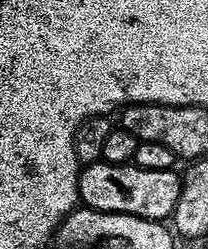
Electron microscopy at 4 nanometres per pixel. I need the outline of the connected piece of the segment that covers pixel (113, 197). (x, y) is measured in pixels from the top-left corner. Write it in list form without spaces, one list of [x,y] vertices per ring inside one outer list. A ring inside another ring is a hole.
[[[135,163],[87,166],[80,174],[80,199],[89,209],[104,214],[122,214],[165,222],[171,218],[181,195],[181,176],[175,171],[152,172],[139,169]]]

